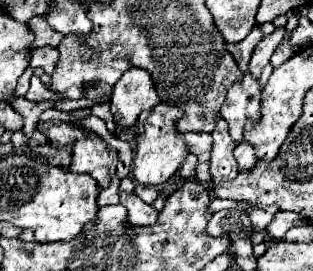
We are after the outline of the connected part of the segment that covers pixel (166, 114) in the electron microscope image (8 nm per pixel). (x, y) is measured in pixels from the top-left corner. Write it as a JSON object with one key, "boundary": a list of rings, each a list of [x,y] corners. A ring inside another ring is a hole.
{"boundary":[[[158,103],[156,107],[142,111],[140,119],[136,121],[136,151],[134,151],[134,179],[144,187],[158,187],[164,181],[168,181],[184,161],[184,155],[188,155],[184,139],[180,139],[180,133],[176,131],[176,119],[180,117],[180,111],[168,103]]]}

